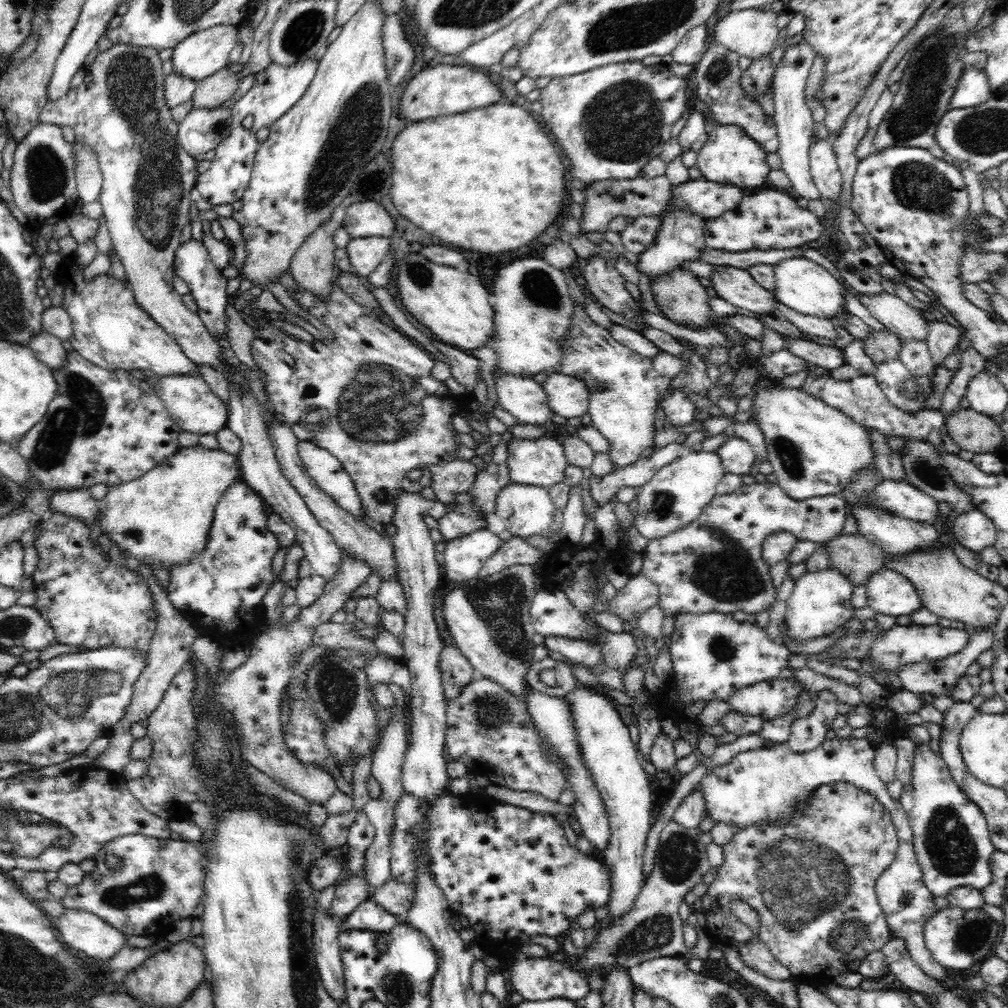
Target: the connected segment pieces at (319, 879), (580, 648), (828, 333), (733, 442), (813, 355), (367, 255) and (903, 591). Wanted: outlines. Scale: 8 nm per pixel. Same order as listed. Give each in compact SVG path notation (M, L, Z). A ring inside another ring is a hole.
M329 853L314 861L309 870L311 887L319 892L322 888L335 885L345 872L345 855Z
M555 636L544 637L543 645L548 650L560 652L573 660L576 664L581 664L586 668L590 666L600 666L602 664L602 653L598 651L598 647L594 647L594 643L580 641L570 638L560 638Z
M774 300L773 314L794 323L794 326L798 327L804 334L811 334L818 336L818 338L826 338L826 340L832 341L838 338L838 333L830 319L808 316L807 314L796 312L796 310L782 304L779 300Z
M740 437L727 440L717 452L721 459L722 467L728 474L736 474L738 477L748 475L755 465L755 454L750 443Z
M782 335L784 338L783 347L798 356L810 362L810 364L818 364L822 368L827 368L828 371L838 368L845 364L844 354L840 349L833 345L821 345L808 341L807 339L792 338L790 336Z
M369 236L368 238L351 238L346 247L346 253L354 274L367 277L380 265L380 262L390 253L391 237Z
M878 570L868 576L866 603L876 613L886 616L908 616L922 608L922 602L904 576L892 570Z

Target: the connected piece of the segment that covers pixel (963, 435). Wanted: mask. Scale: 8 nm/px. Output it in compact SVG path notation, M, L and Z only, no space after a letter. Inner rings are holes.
M959 407L946 414L945 426L948 438L961 450L974 454L995 452L1002 447L1002 431L991 417L980 414L970 407Z

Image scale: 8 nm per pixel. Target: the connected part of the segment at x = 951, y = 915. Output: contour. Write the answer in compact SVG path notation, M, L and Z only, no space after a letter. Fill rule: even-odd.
M948 904L937 909L924 922L923 940L930 955L944 968L966 970L975 962L984 962L994 953L995 944L1000 940L1002 923L982 908L964 910Z

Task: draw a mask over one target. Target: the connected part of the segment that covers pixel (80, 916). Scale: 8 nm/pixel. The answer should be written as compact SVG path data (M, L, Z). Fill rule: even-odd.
M66 909L54 923L64 945L93 959L110 961L128 946L126 934L91 912Z

